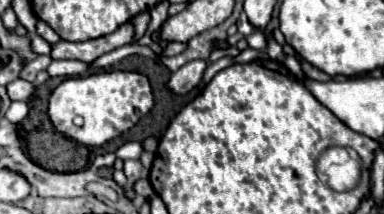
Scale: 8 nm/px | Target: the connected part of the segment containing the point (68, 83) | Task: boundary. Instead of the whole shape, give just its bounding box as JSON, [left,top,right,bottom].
[48,72,152,146]

